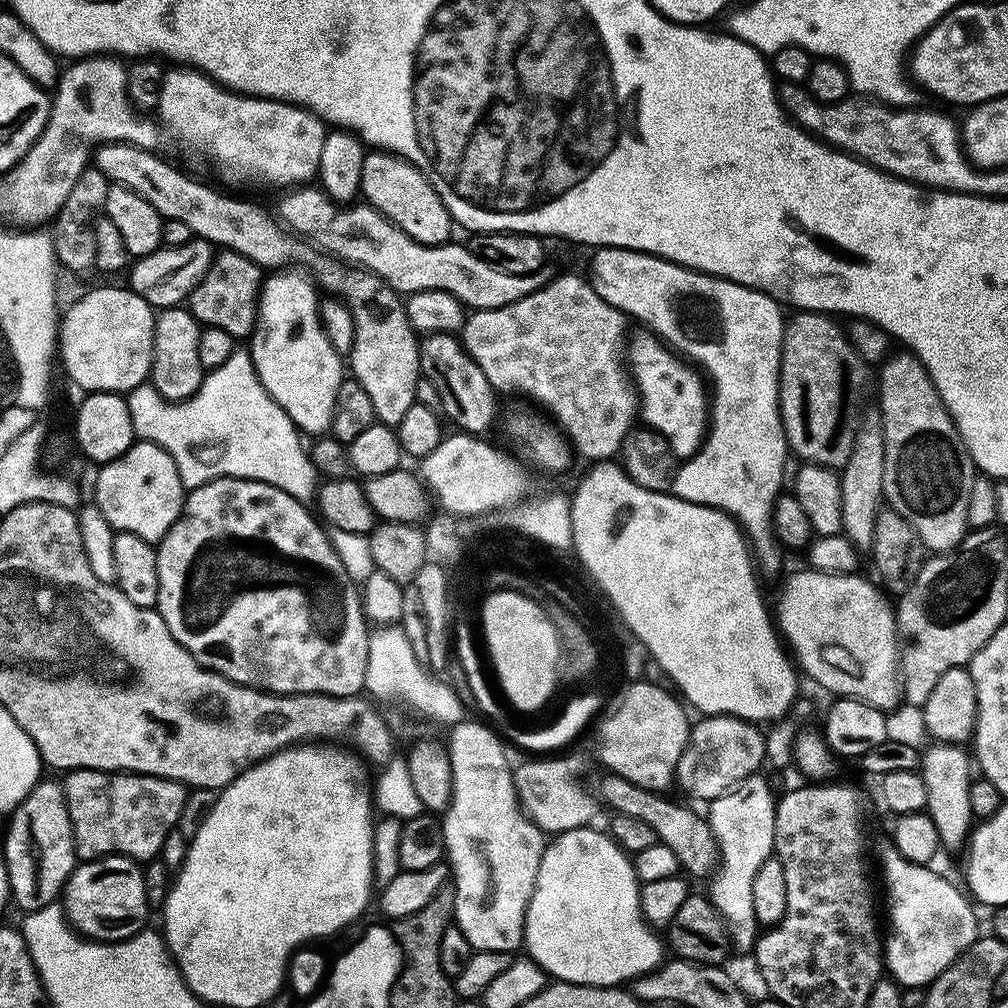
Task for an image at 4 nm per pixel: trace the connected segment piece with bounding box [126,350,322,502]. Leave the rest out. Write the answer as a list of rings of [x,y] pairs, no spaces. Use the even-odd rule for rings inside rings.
[[[236,351],[230,362],[226,362],[226,366],[207,373],[198,394],[194,394],[194,398],[183,400],[181,404],[172,404],[161,398],[151,383],[127,393],[126,399],[130,406],[130,418],[134,418],[137,437],[149,444],[156,444],[166,450],[170,458],[174,458],[185,489],[201,488],[215,480],[257,480],[258,483],[274,486],[301,502],[317,499],[322,477],[316,471],[306,444],[304,448],[300,441],[302,433],[288,417],[286,410],[282,410],[282,406],[274,402],[266,386],[262,386],[260,375],[247,351]]]

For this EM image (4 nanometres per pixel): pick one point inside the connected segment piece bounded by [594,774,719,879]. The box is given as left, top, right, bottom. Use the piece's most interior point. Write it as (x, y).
(688, 834)

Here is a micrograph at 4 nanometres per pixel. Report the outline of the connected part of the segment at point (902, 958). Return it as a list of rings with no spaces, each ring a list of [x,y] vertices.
[[[888,846],[881,854],[880,864],[884,867],[884,884],[888,887],[884,949],[887,971],[901,989],[927,989],[981,938],[973,901],[946,877],[931,872],[931,867],[909,862],[894,846]]]

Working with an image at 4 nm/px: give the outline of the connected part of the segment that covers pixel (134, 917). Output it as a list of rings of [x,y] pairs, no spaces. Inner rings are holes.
[[[109,856],[81,863],[62,893],[68,923],[86,940],[105,944],[124,943],[149,925],[150,898],[143,868],[124,856]]]

